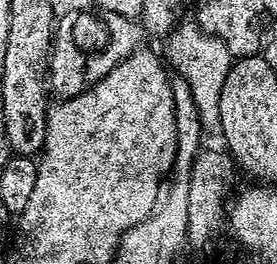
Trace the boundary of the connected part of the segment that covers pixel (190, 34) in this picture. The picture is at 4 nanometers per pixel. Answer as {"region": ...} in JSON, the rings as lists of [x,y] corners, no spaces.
{"region":[[[179,23],[173,32],[167,35],[164,58],[167,65],[189,86],[190,96],[196,102],[197,114],[200,115],[202,133],[205,137],[221,139],[223,126],[220,121],[220,97],[228,70],[234,57],[224,42],[214,35],[208,35],[197,23]]]}

